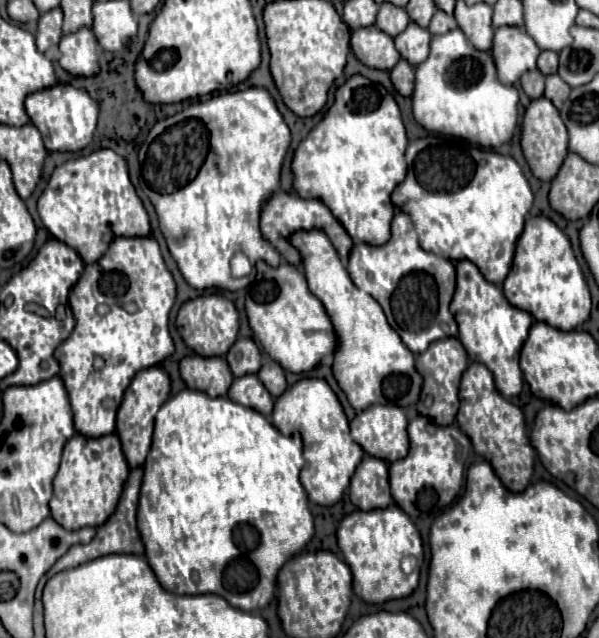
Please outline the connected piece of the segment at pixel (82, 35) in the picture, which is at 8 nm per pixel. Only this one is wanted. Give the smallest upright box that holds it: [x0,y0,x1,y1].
[59,27,99,77]

